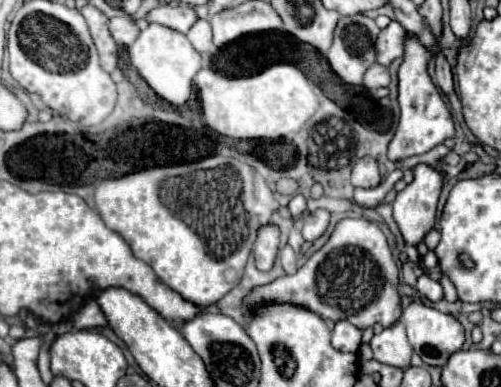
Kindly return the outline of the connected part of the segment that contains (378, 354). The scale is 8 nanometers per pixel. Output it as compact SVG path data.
M396 321L394 325L386 327L380 335L374 335L370 341L370 347L374 351L374 359L398 369L410 367L412 347L406 337L404 323Z

